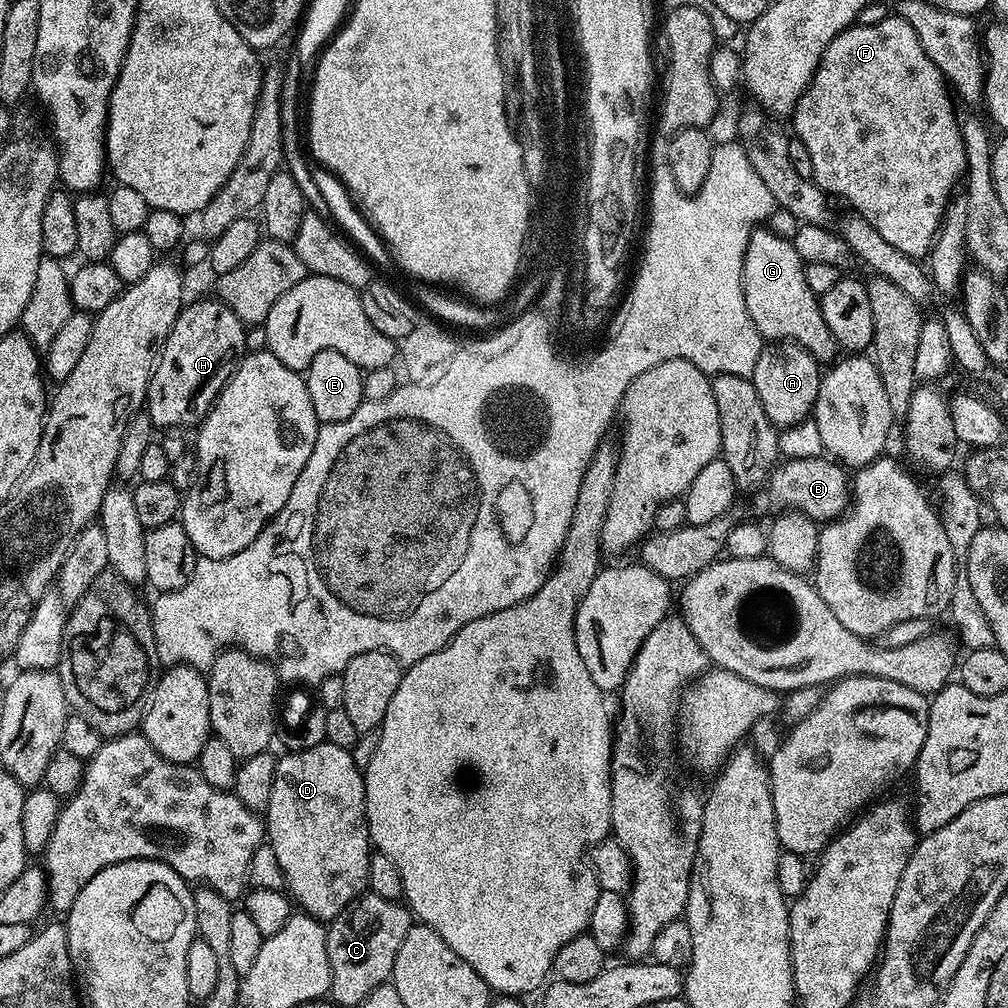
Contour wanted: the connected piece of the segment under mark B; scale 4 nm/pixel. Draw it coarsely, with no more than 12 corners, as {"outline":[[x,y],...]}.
{"outline":[[785,459],[763,485],[772,514],[839,520],[850,507],[845,465]]}

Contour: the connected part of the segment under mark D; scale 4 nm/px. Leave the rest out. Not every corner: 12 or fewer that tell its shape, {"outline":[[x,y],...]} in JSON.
{"outline":[[327,742],[276,762],[266,843],[331,922],[369,891],[364,774]]}

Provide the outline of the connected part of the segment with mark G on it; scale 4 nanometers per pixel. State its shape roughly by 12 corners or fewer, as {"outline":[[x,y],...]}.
{"outline":[[754,227],[746,309],[765,341],[837,359],[789,237]]}

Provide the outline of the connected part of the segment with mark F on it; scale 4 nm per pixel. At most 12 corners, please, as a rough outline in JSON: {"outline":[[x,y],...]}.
{"outline":[[898,14],[826,46],[790,117],[812,179],[924,258],[968,167]]}

